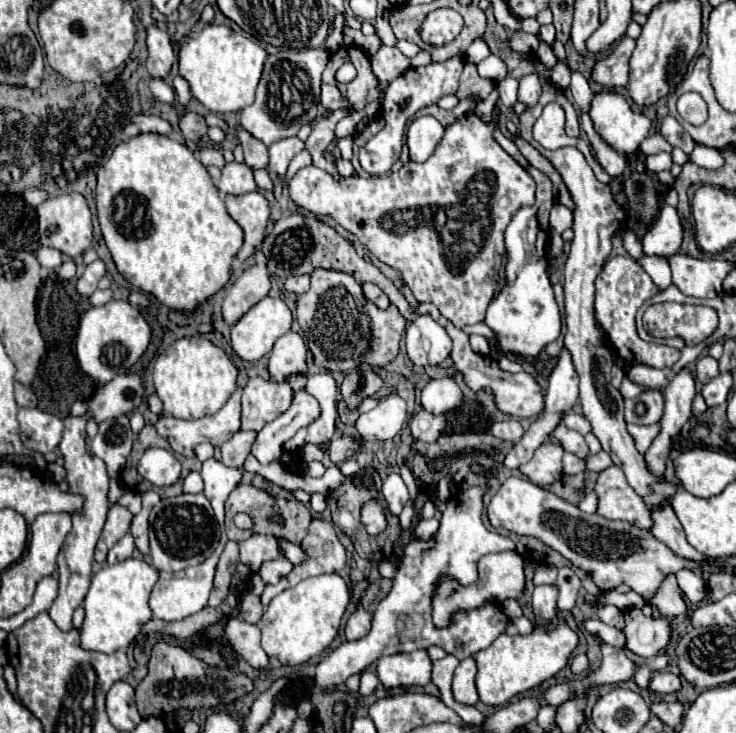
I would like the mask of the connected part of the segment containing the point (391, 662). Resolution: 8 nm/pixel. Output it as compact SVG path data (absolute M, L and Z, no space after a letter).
M425 649L411 653L395 653L377 661L377 675L385 687L425 687L431 683L431 665Z

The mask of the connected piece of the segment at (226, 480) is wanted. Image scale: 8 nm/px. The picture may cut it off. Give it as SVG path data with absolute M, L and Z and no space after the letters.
M207 459L203 463L203 467L205 467L205 473L201 469L201 477L205 481L205 491L203 493L211 501L217 521L223 521L225 519L223 505L225 505L229 493L241 481L243 470L231 469L231 467L227 467L221 461L215 461L215 459Z

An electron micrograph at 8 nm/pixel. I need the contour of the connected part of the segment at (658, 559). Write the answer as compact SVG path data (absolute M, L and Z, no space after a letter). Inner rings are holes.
M509 477L501 485L501 489L491 497L487 505L487 517L493 527L541 539L545 545L569 559L575 567L593 575L593 581L601 591L615 589L617 585L625 583L645 601L649 601L665 573L675 573L683 567L697 567L691 561L677 557L651 533L633 529L633 525L625 525L625 521L605 521L605 517L597 517L597 513L587 515L575 505L521 477Z

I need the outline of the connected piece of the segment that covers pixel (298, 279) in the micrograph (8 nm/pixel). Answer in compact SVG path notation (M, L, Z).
M295 275L295 277L289 277L289 279L285 281L285 289L287 289L289 293L295 293L295 295L305 293L305 291L309 289L309 275Z

